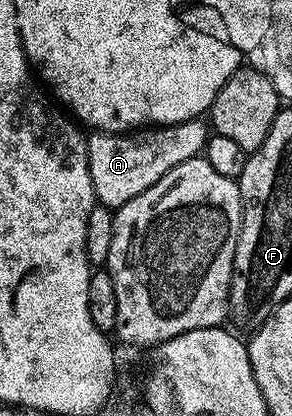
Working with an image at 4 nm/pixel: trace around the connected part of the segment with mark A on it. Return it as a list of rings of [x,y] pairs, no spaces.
[[[201,118],[178,124],[149,126],[128,134],[94,131],[88,137],[87,146],[87,166],[94,201],[110,210],[121,208],[131,202],[131,198],[143,194],[143,190],[155,186],[167,170],[175,170],[175,166],[183,162],[198,159],[204,153],[210,135],[210,125]]]

